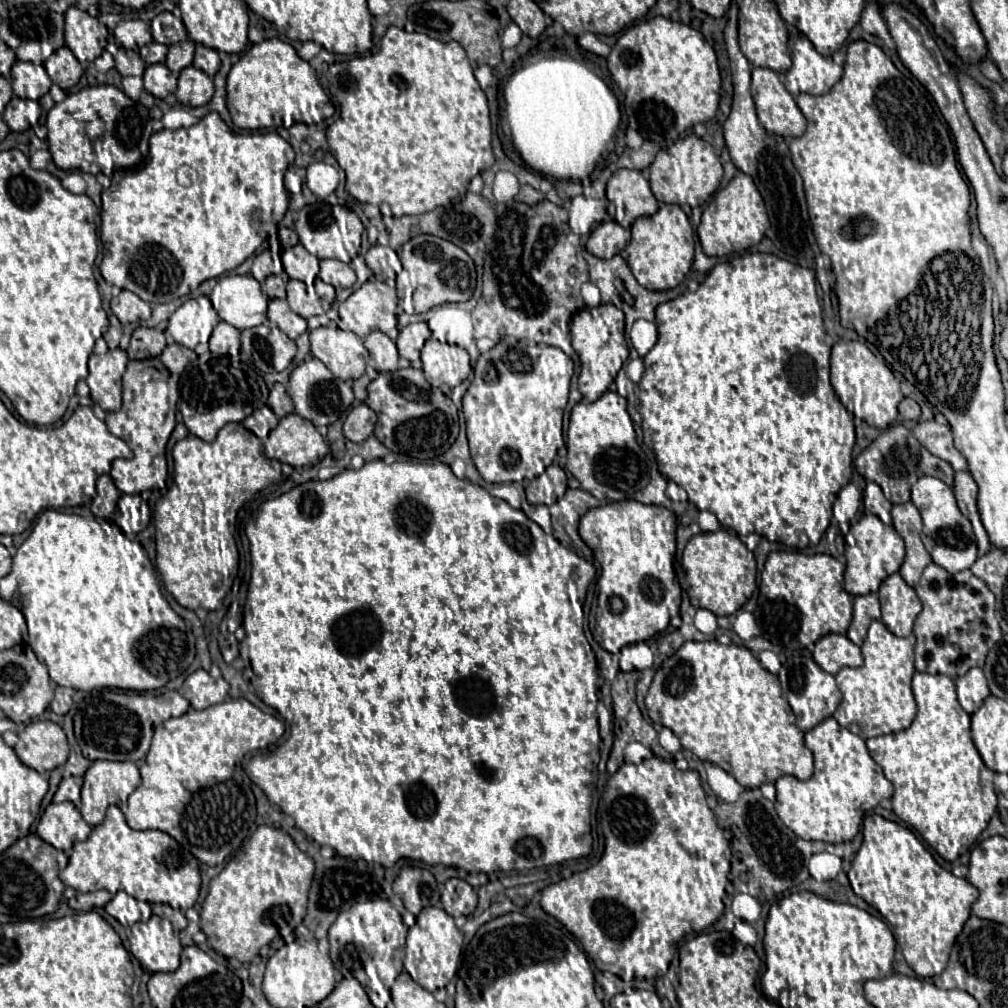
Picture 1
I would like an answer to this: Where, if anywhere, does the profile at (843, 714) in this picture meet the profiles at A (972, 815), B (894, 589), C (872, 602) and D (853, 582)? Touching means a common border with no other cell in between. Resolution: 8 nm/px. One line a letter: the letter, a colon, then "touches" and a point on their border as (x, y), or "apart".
A: touches (912, 719)
B: touches (893, 632)
C: touches (868, 629)
D: apart

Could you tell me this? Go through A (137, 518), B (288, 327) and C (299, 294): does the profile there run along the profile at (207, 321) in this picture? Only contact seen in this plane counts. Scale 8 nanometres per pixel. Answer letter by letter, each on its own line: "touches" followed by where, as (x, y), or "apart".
A: apart
B: apart
C: apart

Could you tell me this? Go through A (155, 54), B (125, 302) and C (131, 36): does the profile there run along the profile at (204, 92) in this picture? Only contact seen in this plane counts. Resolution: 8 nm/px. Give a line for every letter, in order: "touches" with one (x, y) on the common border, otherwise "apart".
A: apart
B: apart
C: apart

